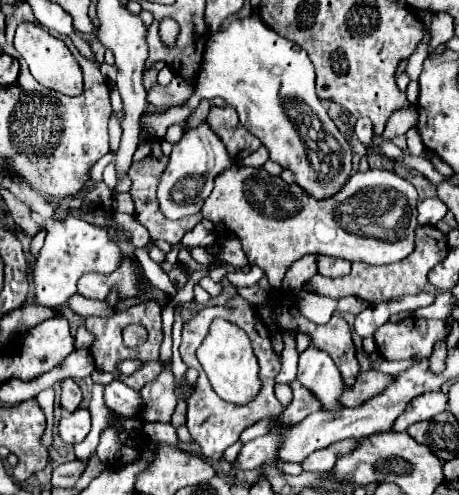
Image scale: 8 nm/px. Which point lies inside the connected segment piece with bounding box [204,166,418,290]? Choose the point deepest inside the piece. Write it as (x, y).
(242, 204)

